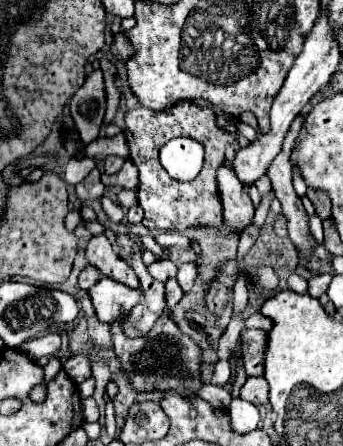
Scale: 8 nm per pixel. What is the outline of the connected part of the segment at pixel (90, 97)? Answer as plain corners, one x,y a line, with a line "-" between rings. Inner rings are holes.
94,70
70,100
70,114
84,144
90,144
100,136
104,124
104,108
106,92
102,70

